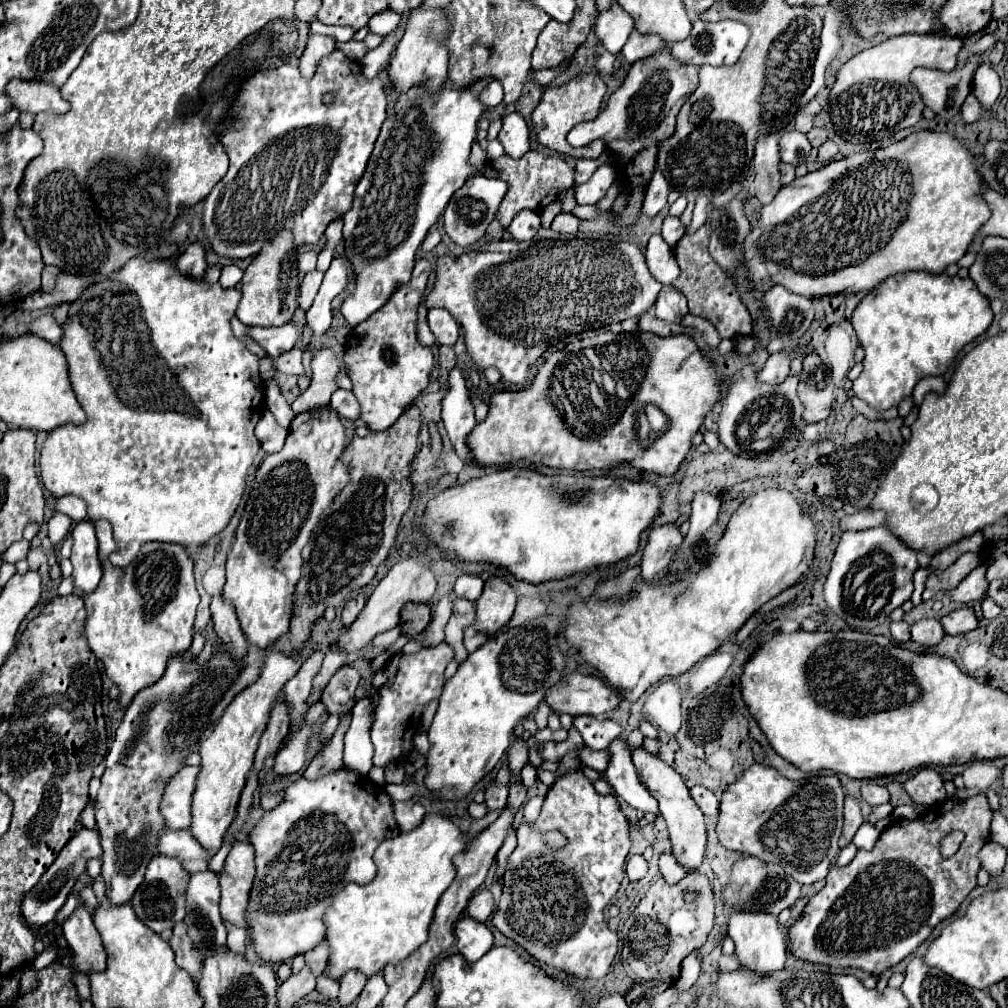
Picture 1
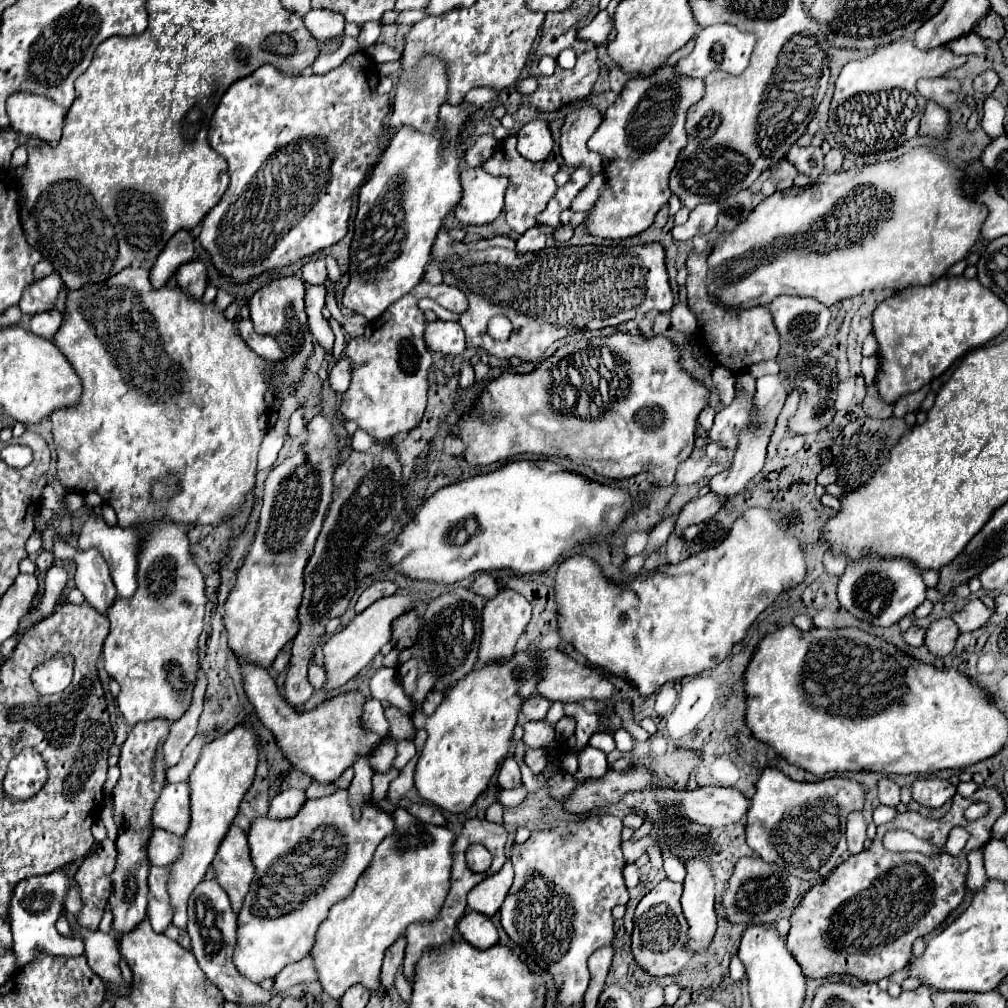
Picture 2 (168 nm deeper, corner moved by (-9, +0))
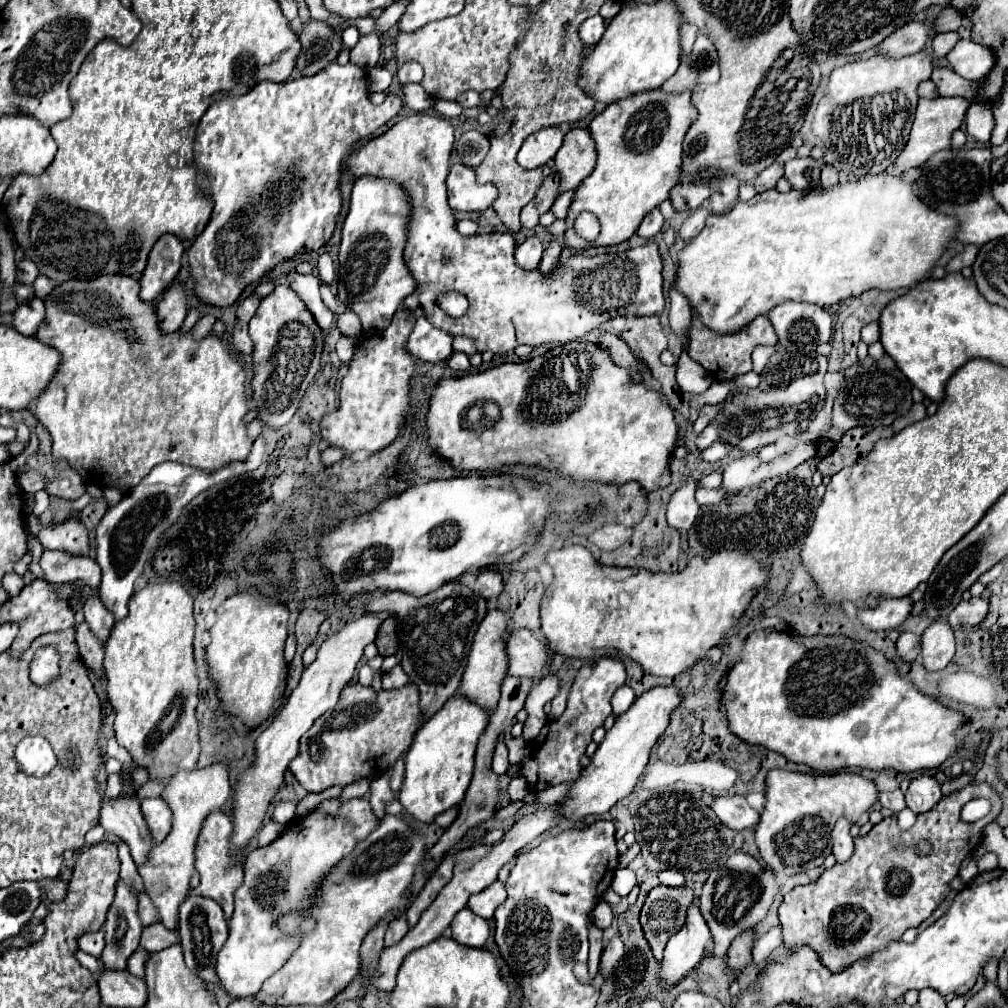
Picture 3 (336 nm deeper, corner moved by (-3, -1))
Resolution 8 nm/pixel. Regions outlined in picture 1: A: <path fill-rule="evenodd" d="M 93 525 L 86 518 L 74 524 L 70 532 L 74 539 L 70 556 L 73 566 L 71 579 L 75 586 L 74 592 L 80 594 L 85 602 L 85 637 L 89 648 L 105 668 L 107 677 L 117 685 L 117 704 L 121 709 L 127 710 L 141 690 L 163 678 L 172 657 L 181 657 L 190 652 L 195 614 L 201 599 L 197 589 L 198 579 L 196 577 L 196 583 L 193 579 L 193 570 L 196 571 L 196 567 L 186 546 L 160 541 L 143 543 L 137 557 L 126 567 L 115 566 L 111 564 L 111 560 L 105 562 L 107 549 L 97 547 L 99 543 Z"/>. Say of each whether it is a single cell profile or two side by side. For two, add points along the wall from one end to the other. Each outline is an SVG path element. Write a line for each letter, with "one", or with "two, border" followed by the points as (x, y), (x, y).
A: two, border (98, 548), (97, 556), (101, 564), (102, 575), (94, 590), (80, 594)

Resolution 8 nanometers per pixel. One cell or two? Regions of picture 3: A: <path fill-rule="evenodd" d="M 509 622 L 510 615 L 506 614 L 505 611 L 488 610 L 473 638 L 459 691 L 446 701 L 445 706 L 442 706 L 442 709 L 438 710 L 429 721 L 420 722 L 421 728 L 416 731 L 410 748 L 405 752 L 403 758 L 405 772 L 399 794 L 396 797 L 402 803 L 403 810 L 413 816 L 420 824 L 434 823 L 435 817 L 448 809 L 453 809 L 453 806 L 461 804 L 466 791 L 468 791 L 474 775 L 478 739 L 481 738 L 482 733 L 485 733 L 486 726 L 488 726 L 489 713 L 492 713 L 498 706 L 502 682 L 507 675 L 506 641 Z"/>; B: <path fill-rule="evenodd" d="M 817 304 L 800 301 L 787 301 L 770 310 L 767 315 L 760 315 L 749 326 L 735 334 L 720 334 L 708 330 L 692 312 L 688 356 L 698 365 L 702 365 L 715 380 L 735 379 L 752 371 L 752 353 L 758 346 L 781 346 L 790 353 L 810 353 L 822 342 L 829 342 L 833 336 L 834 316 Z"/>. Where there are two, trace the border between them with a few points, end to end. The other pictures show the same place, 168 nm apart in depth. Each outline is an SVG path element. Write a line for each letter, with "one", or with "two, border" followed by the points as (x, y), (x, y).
A: two, border (456, 693), (468, 697), (488, 713)
B: two, border (767, 315), (778, 338), (779, 345)

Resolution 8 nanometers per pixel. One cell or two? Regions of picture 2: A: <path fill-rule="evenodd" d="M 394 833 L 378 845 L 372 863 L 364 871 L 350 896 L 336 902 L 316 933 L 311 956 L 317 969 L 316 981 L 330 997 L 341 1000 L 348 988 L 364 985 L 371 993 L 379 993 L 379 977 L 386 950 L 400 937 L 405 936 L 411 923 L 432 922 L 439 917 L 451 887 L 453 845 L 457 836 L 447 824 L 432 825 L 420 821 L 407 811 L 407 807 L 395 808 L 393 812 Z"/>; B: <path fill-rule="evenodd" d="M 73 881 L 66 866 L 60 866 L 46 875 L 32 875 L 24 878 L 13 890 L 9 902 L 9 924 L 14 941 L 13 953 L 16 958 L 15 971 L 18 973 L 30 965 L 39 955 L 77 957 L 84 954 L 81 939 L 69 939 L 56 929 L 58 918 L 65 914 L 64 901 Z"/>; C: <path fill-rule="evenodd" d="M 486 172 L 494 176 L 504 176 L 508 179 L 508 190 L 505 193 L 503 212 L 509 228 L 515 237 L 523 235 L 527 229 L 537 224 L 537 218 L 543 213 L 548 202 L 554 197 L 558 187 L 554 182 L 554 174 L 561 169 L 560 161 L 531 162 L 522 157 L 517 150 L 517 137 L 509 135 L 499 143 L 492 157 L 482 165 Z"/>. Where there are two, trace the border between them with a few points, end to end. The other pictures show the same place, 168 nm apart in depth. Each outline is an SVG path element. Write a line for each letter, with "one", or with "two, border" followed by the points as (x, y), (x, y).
A: one
B: one
C: one

